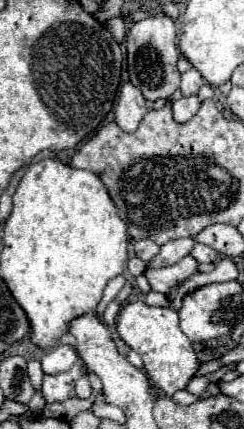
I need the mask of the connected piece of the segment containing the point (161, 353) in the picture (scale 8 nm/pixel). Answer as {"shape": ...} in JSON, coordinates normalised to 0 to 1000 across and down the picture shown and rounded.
{"shape":[[[529,704],[496,718],[480,737],[480,774],[529,811],[586,830],[594,867],[635,900],[676,909],[676,918],[709,923],[799,876],[816,858],[816,834],[783,807],[783,793],[742,774],[734,737],[709,718],[627,718],[586,704]]]}

